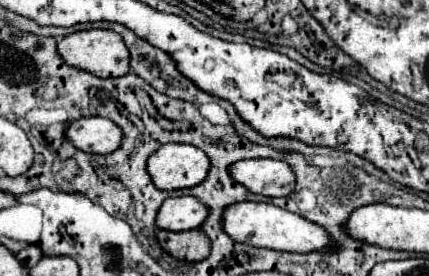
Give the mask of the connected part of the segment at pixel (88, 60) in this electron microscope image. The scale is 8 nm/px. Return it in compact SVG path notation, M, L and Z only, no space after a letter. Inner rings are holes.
M110 30L72 32L72 34L64 36L62 40L58 40L56 50L66 64L70 64L78 70L86 70L100 78L118 78L118 76L126 76L130 72L130 54L126 52L126 44L122 42L122 38L116 32L110 32Z

